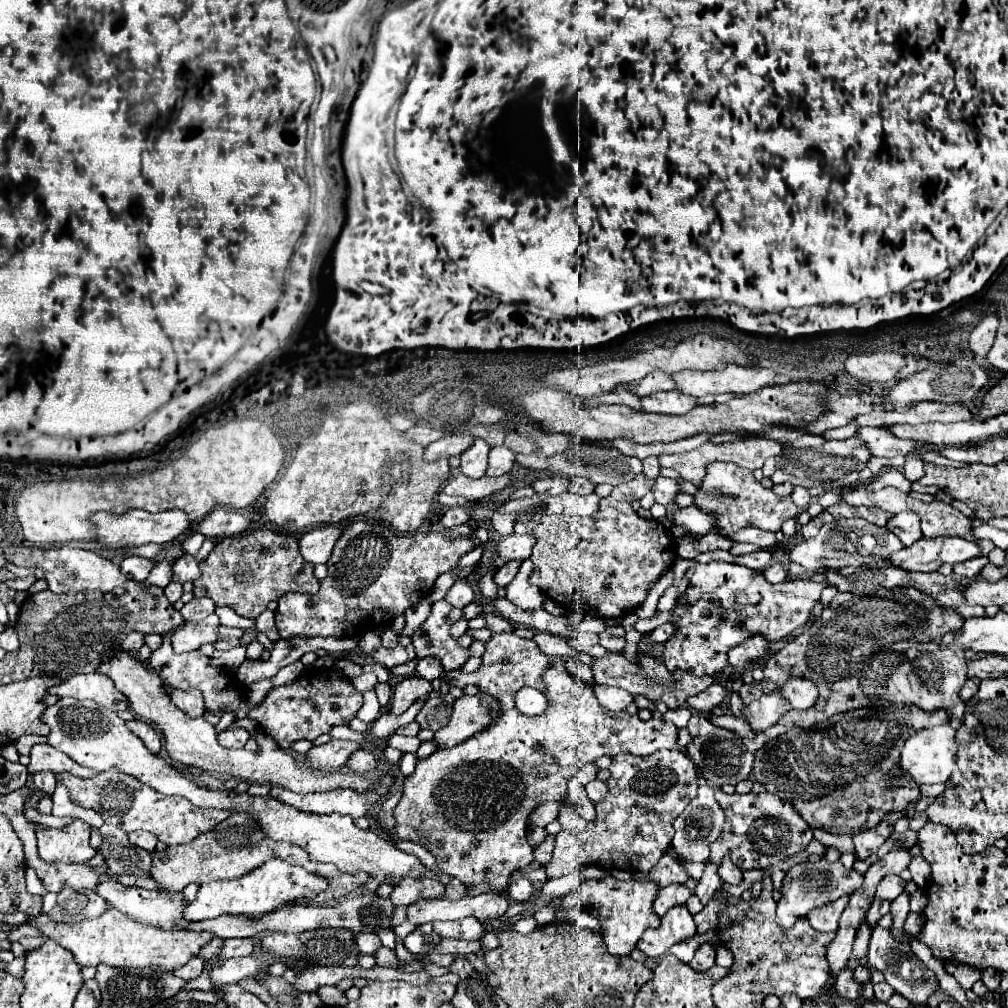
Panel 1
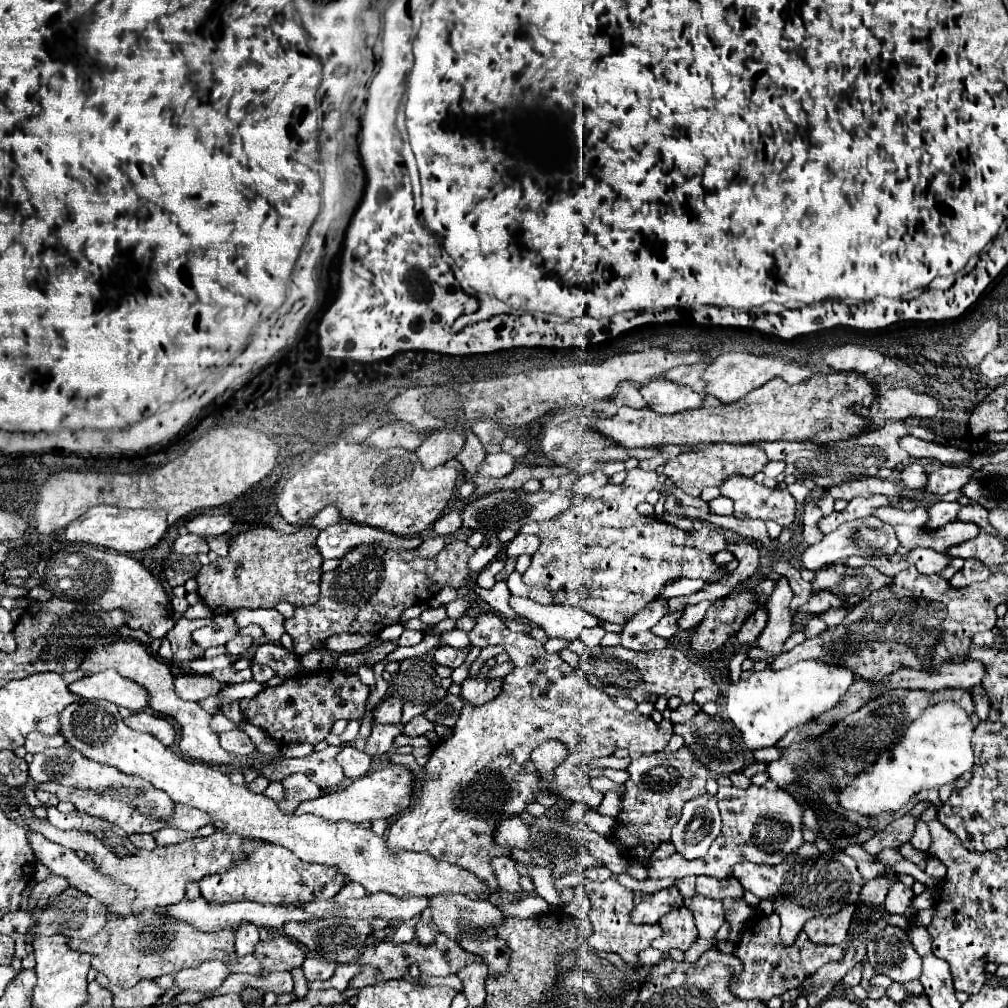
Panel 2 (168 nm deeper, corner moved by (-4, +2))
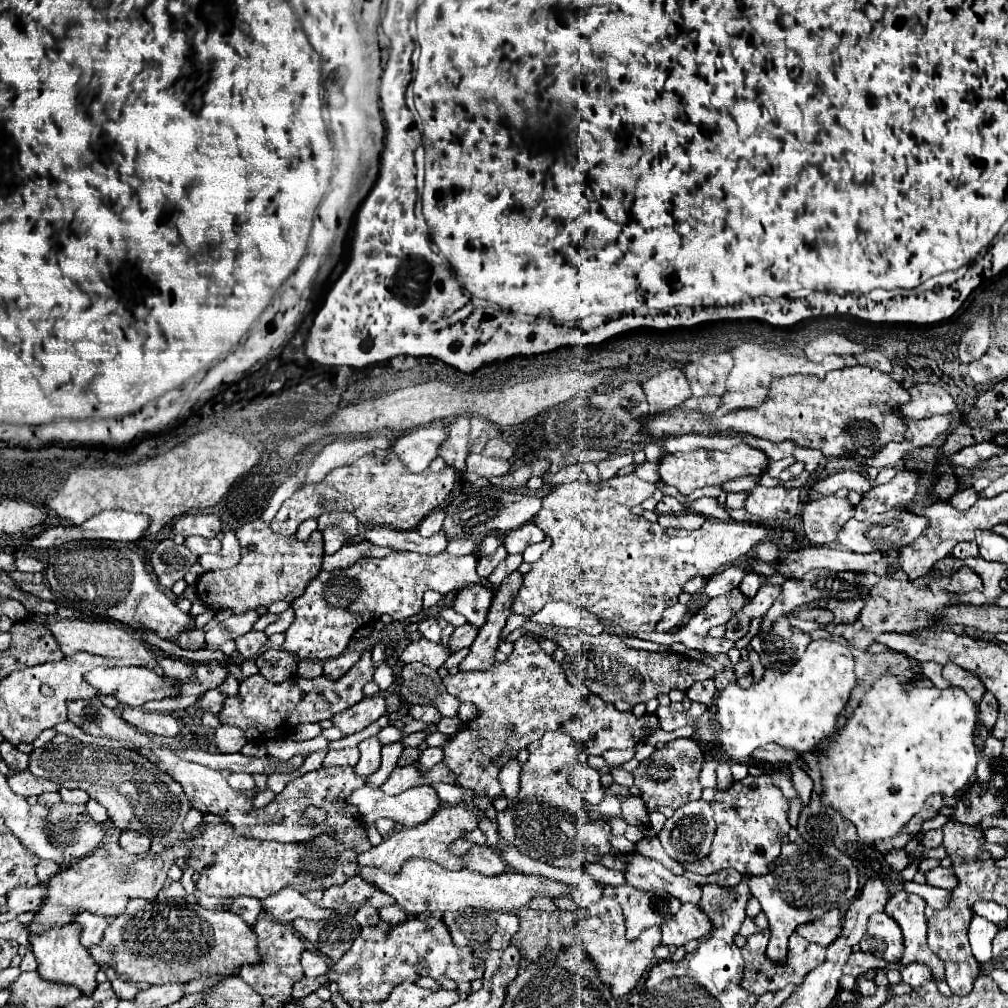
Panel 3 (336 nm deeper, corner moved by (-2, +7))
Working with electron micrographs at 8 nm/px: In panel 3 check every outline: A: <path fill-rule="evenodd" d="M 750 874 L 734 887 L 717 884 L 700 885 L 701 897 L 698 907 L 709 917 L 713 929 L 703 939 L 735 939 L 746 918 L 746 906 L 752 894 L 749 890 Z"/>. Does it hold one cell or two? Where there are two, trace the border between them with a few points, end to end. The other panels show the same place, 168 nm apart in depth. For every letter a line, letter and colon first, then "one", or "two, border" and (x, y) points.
A: one

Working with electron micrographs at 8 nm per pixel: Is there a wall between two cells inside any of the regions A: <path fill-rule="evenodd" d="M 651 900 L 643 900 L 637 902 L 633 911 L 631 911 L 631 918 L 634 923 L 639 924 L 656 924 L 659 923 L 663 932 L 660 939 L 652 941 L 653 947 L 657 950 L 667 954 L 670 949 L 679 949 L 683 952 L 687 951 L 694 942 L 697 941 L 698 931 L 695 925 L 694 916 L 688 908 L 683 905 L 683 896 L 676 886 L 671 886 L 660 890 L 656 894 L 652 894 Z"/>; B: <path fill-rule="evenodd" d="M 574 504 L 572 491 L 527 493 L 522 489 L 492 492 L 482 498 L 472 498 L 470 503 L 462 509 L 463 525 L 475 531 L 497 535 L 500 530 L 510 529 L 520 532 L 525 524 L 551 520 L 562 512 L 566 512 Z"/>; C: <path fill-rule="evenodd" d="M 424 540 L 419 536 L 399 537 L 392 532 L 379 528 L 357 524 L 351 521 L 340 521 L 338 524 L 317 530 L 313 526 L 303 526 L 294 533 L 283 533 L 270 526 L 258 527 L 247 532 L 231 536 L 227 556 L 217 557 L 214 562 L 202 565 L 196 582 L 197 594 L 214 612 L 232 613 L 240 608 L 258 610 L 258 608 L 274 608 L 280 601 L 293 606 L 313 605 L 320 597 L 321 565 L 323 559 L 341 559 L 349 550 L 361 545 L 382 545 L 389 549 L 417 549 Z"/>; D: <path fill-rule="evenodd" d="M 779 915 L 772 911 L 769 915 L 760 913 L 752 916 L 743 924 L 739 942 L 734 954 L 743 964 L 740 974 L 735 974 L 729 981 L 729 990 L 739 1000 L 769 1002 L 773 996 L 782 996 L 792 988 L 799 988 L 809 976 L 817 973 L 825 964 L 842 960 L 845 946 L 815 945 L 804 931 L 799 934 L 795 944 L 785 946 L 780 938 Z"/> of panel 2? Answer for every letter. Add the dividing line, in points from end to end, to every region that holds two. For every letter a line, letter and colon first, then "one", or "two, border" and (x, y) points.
A: two, border (683, 906), (673, 908), (665, 913), (658, 920), (659, 922)
B: one
C: two, border (320, 530), (315, 539), (315, 549), (324, 558)
D: one

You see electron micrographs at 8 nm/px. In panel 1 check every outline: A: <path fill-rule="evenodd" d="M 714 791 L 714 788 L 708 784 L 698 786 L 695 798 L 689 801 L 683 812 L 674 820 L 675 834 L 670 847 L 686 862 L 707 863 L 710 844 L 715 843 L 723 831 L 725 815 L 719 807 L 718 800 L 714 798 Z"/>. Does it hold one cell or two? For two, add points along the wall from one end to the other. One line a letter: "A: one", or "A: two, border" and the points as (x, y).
A: one

